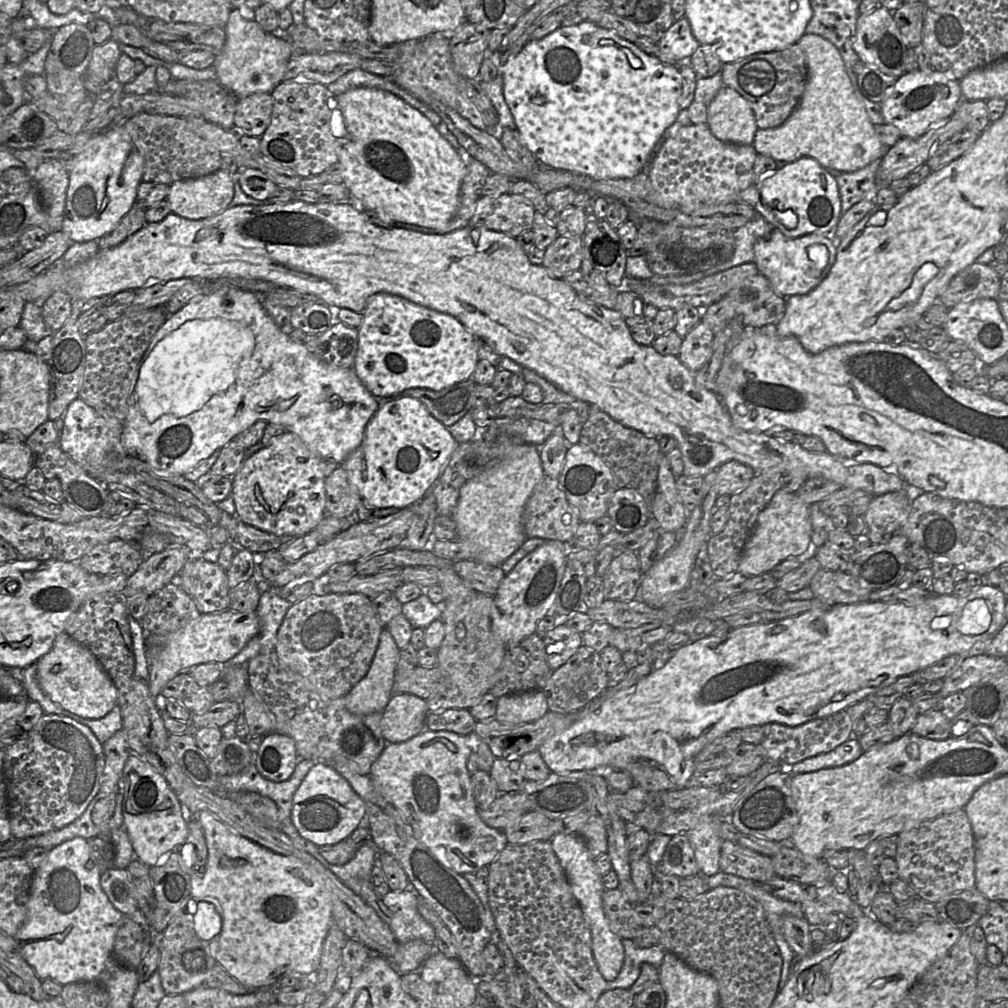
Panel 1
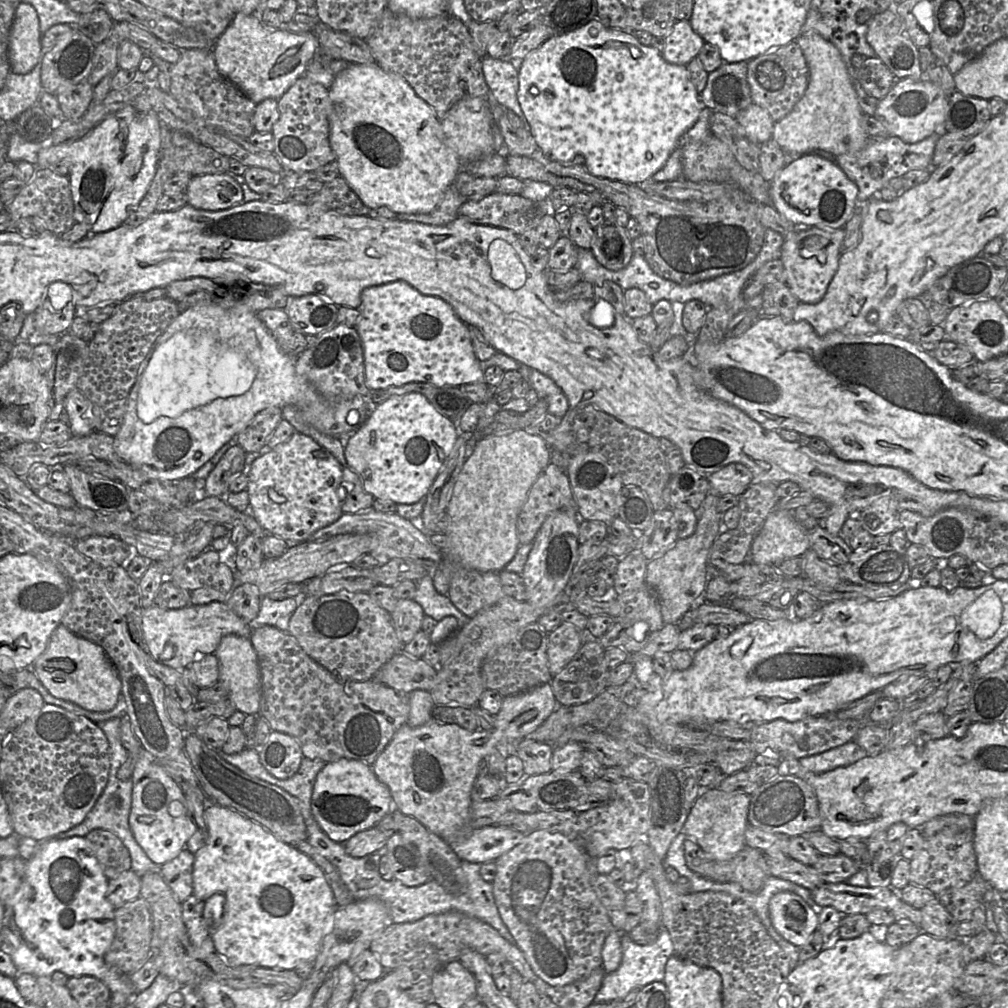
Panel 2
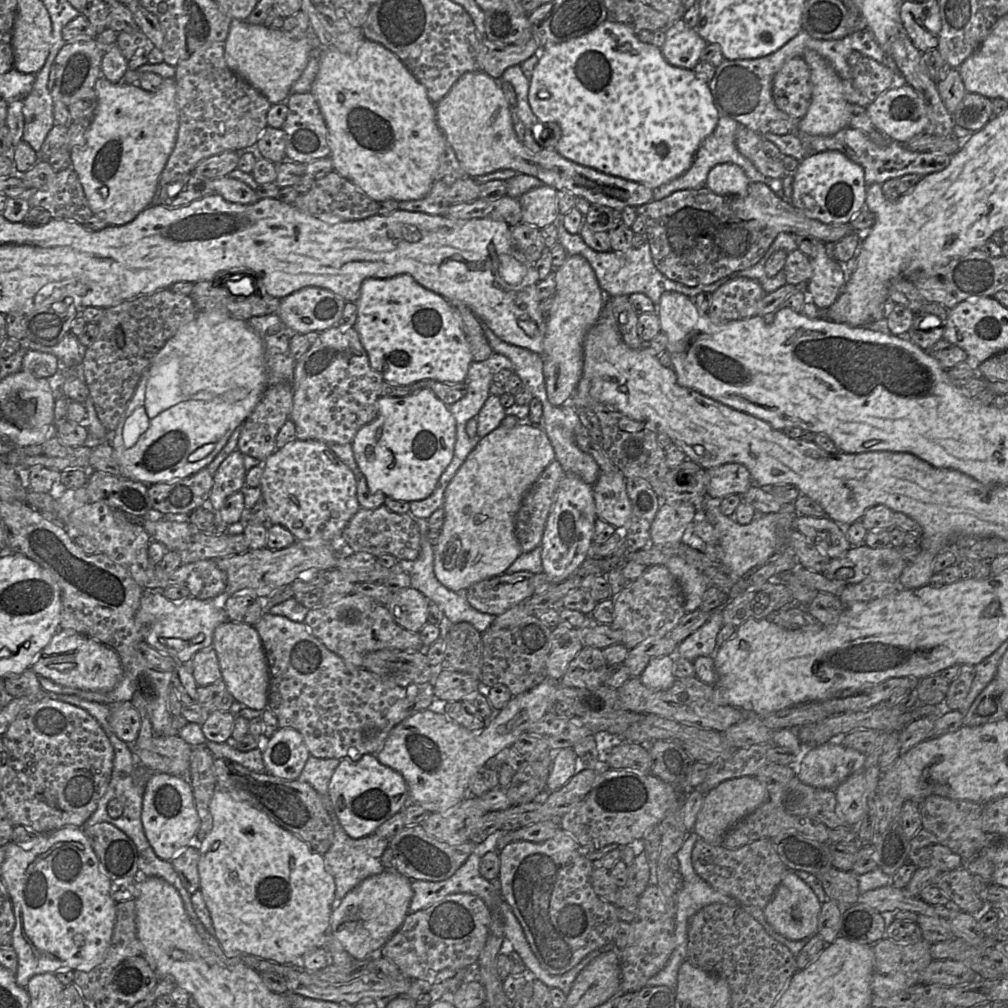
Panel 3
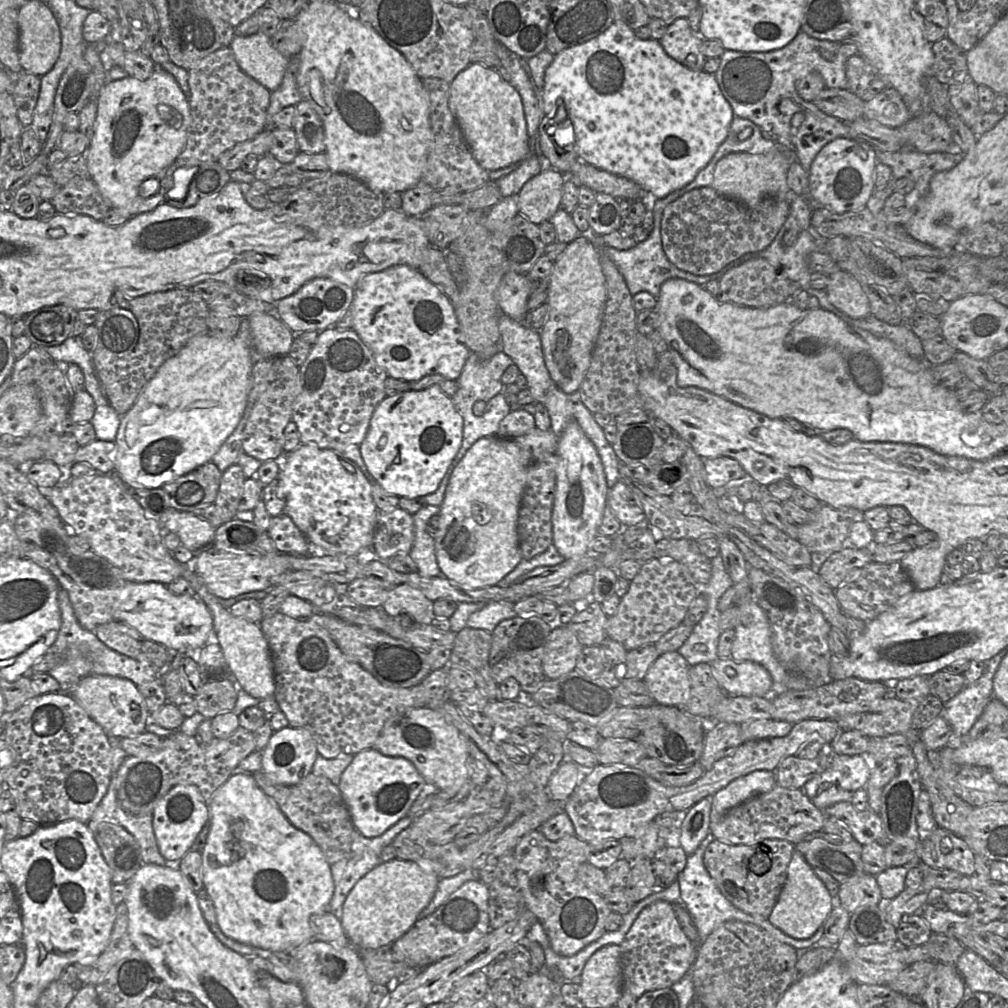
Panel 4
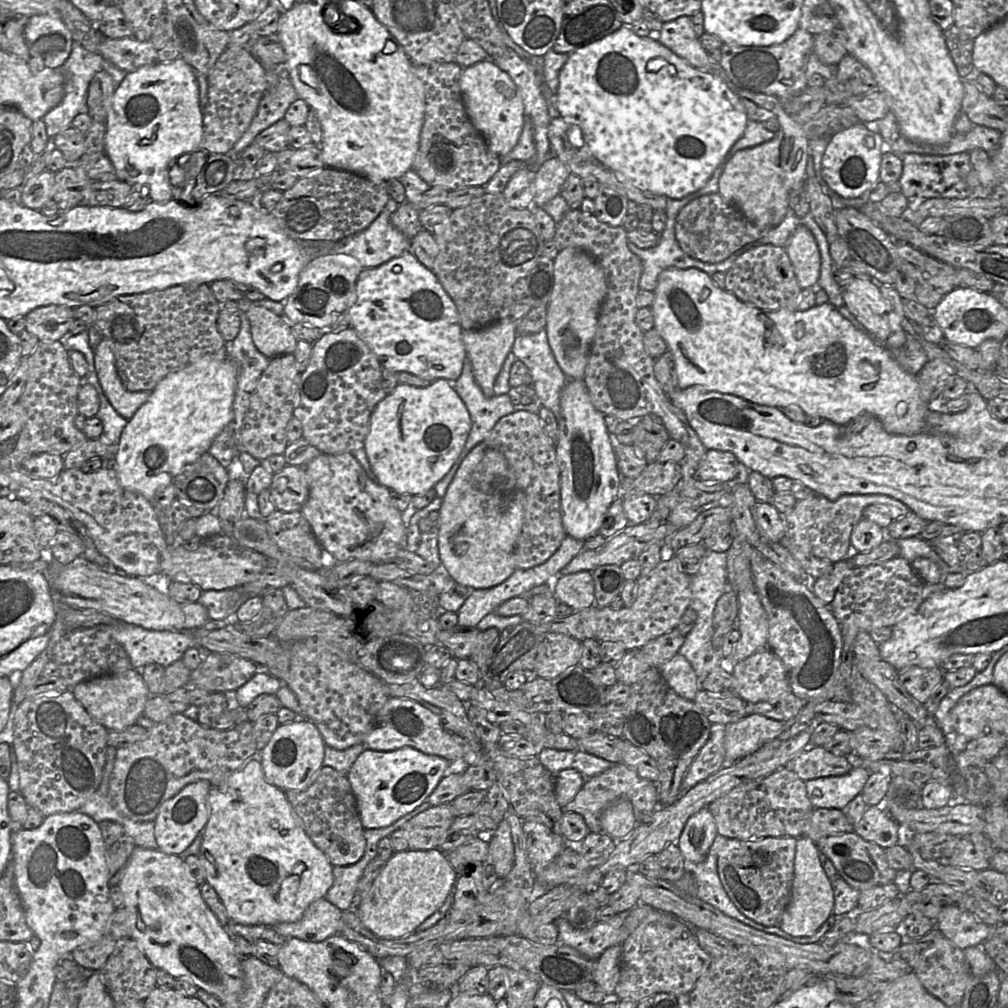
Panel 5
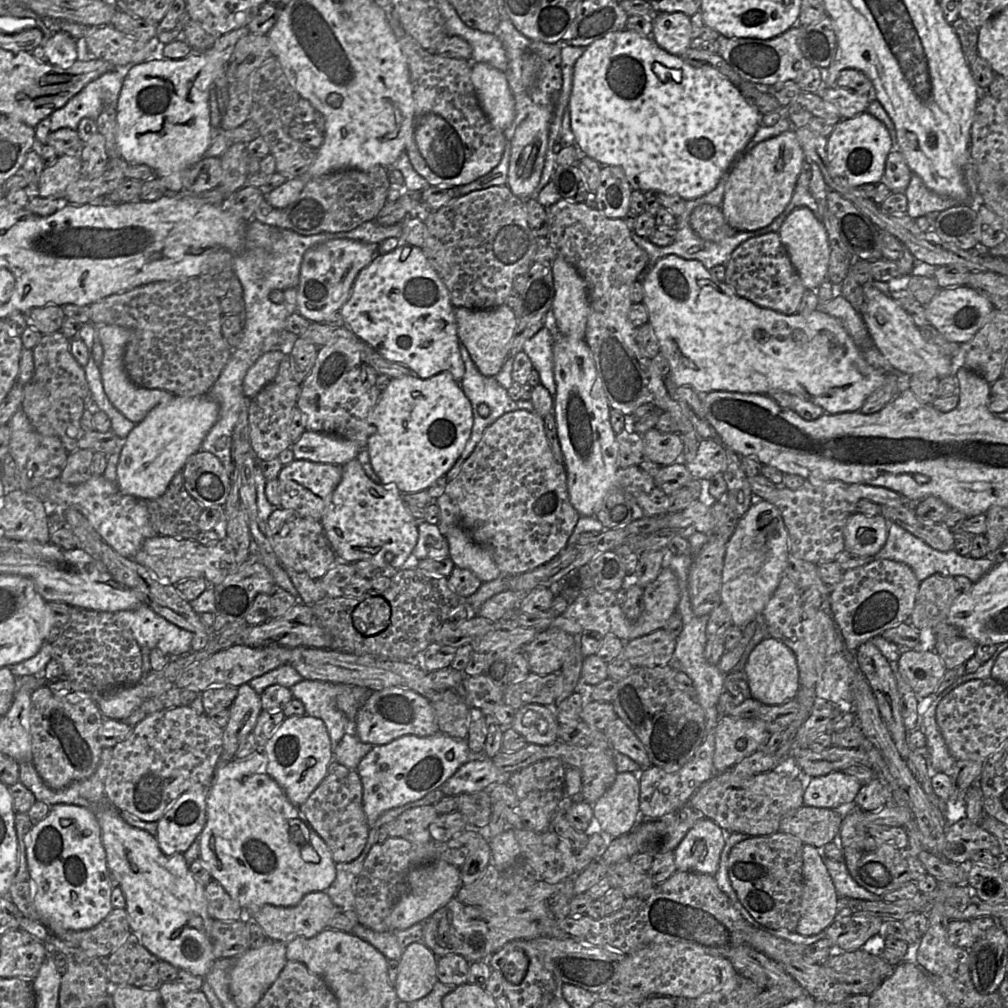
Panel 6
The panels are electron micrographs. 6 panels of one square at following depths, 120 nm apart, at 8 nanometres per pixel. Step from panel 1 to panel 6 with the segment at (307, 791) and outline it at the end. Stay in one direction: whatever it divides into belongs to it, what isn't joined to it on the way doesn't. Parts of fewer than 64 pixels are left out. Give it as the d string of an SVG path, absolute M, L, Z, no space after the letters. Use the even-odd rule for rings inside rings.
M443 733L418 737L404 735L374 747L356 768L362 783L362 803L368 827L374 825L385 811L423 798L436 790L463 764L469 761L465 739L454 739Z

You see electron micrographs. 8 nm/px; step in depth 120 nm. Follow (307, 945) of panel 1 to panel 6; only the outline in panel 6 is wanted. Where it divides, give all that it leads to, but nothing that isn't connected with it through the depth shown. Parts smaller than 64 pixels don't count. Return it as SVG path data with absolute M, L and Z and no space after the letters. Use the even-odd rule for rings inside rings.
M260 750L245 759L233 760L218 770L208 791L207 821L200 834L200 859L207 866L212 879L218 881L244 910L257 910L265 904L282 907L297 905L301 899L310 892L325 892L334 882L336 877L336 863L331 857L331 852L328 846L299 811L299 807L291 803L282 788L268 775L266 772L266 766L267 757L264 751Z

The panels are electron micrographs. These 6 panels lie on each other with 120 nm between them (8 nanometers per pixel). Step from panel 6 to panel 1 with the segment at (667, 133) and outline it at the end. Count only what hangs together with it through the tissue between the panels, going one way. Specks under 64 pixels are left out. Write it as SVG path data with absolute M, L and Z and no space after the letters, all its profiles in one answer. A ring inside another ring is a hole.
M590 21L561 26L556 31L539 40L530 40L523 49L510 57L501 67L503 94L514 119L521 143L546 167L583 174L596 180L629 179L638 175L649 163L653 150L665 130L671 126L680 113L678 98L682 83L680 67L663 63L657 56L649 55L613 31L606 30Z

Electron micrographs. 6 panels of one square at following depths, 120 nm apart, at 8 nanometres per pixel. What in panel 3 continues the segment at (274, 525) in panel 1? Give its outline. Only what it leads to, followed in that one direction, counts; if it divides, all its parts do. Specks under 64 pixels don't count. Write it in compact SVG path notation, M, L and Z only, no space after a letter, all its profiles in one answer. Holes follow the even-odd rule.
M300 440L275 450L262 462L260 489L269 524L287 528L302 543L330 543L342 554L341 533L360 510L351 470L324 442Z

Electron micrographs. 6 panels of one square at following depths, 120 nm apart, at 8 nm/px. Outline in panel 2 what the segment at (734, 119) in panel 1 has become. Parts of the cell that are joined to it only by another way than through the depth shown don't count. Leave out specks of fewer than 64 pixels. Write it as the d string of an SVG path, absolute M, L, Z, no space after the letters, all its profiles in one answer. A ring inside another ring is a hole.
M750 104L735 119L744 128L747 138L752 142L762 144L771 139L775 122L760 106Z

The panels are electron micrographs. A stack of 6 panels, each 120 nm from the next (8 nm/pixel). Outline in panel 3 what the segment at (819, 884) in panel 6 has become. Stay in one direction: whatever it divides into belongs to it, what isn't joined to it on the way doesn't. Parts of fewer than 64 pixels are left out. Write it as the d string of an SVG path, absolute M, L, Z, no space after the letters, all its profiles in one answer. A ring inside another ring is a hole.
M787 870L773 897L764 908L769 924L782 936L790 940L802 940L817 932L822 904L812 888L796 875Z

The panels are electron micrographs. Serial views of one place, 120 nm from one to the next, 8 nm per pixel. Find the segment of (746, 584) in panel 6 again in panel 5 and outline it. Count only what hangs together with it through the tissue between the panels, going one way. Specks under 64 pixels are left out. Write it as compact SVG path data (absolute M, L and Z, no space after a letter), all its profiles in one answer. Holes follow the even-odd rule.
M756 501L753 518L761 537L771 543L779 543L786 536L784 516L770 503Z

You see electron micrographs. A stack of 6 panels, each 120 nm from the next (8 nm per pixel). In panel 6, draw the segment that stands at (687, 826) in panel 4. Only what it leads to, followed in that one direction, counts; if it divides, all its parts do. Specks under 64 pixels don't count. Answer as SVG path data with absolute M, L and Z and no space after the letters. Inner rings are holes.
M702 817L674 850L677 871L714 875L719 868L726 835L716 822Z

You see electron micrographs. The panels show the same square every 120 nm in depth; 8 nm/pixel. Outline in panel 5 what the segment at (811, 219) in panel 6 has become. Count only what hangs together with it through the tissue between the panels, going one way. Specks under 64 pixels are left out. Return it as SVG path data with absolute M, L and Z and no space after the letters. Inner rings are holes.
M799 225L790 235L786 244L789 256L800 287L812 288L820 275L820 252L811 231Z

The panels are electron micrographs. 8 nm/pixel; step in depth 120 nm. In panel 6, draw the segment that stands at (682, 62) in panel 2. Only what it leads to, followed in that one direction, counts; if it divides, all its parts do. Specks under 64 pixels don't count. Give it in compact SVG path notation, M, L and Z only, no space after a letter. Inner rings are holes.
M681 12L658 13L653 21L653 40L672 55L682 56L692 46L691 33L691 17Z

